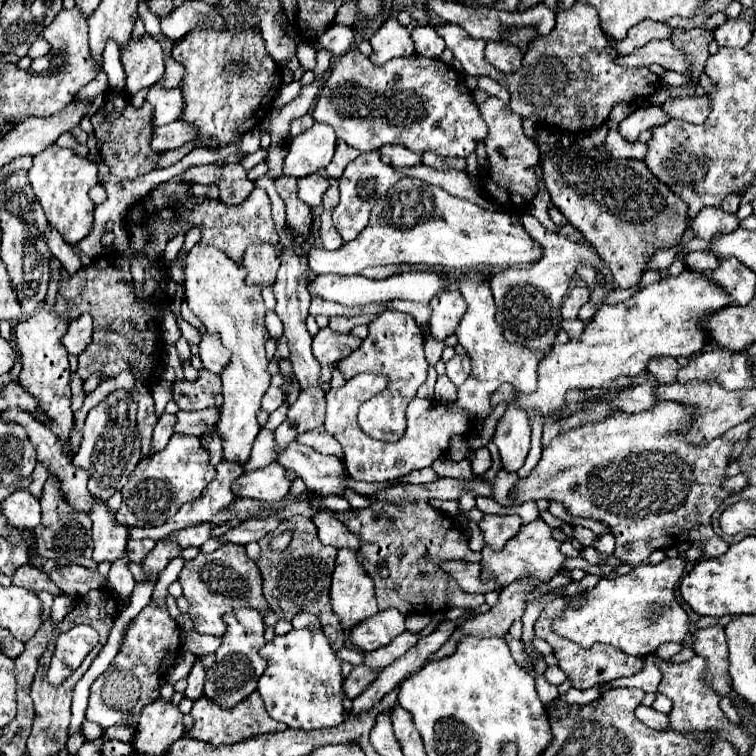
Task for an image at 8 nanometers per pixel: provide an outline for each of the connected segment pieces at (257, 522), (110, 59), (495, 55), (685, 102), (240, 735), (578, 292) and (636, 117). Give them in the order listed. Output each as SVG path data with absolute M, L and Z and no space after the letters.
M267 516L267 518L253 518L253 520L247 520L247 522L241 522L239 526L227 530L221 540L227 544L227 542L233 542L233 544L249 544L249 542L259 542L263 536L267 536L269 532L273 532L279 524L279 518L275 516Z
M109 44L105 46L105 52L102 54L103 72L107 74L108 89L125 92L126 74L119 58L119 48L117 44Z
M487 42L485 48L485 58L489 64L493 64L497 70L503 72L513 72L521 68L521 50L515 48L513 44L505 44L505 42Z
M695 96L695 98L671 98L663 104L663 110L677 120L685 120L691 124L703 124L709 116L709 98Z
M253 692L253 696L249 696L249 700L245 700L245 704L237 704L237 708L233 708L229 712L225 712L225 708L217 708L213 704L209 704L209 700L205 700L205 698L199 698L197 702L193 702L191 716L193 716L193 726L185 732L185 736L193 738L193 740L203 740L203 742L213 744L213 746L235 744L235 742L243 742L251 736L283 732L287 728L287 724L275 722L265 712L265 704L263 704L259 692Z
M577 286L573 288L565 300L563 300L563 306L561 306L561 316L563 318L577 318L579 314L579 308L589 300L589 288L587 286Z
M647 106L647 108L637 108L635 112L631 112L621 124L619 124L619 134L627 140L627 142L637 142L639 134L643 130L661 126L669 120L669 116L665 116L665 112L661 112L661 106Z

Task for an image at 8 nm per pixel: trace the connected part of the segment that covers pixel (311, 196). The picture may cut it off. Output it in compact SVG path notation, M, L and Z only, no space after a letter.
M309 174L305 178L299 180L299 198L307 204L307 206L319 206L323 200L323 194L327 192L327 188L331 186L329 180L323 174Z

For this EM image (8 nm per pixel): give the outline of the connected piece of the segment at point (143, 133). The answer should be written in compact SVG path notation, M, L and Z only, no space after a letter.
M107 92L103 108L91 116L91 124L97 138L97 150L101 152L101 158L109 166L111 174L119 178L135 180L149 170L157 168L157 160L161 154L155 154L149 146L151 142L151 116L153 108L149 102L143 104L143 108L135 110L125 94L119 92Z

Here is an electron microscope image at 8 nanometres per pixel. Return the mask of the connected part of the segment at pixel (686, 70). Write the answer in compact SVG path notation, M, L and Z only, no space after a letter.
M651 40L649 44L633 50L631 54L619 56L617 64L629 66L629 68L659 64L665 70L675 70L675 72L681 72L681 74L691 74L691 68L689 68L685 56L681 56L681 52L677 52L673 48L671 40Z

